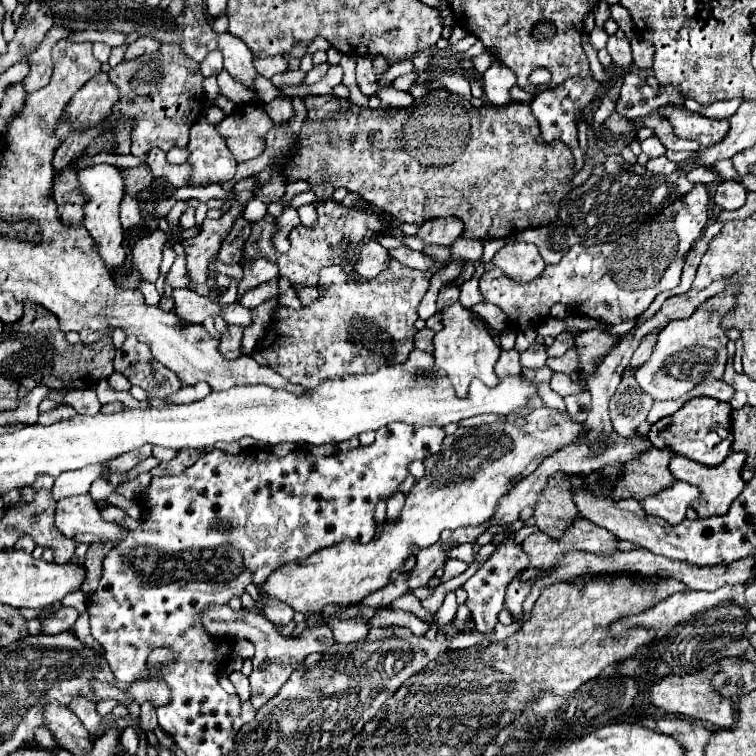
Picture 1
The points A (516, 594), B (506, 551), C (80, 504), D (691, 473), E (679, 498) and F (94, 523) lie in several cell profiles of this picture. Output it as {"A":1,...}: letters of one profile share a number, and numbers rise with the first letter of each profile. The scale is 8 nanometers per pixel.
{"A":1,"B":2,"C":3,"D":4,"E":5,"F":3}

